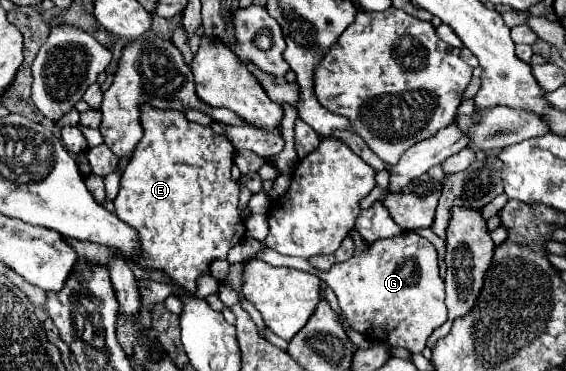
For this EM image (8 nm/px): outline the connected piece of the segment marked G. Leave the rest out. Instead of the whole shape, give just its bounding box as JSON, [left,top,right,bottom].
[254,231,447,353]

